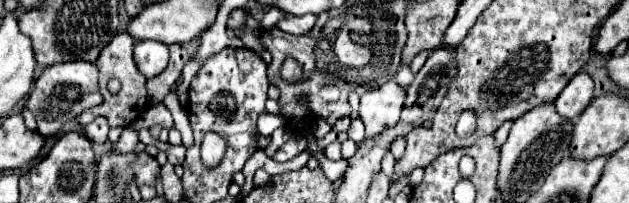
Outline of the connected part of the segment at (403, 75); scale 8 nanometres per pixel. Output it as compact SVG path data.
M408 65L400 66L398 73L396 73L396 77L394 77L394 81L396 81L402 89L406 89L408 83L412 83L412 79L414 79L414 75L412 75L412 71L410 71Z

